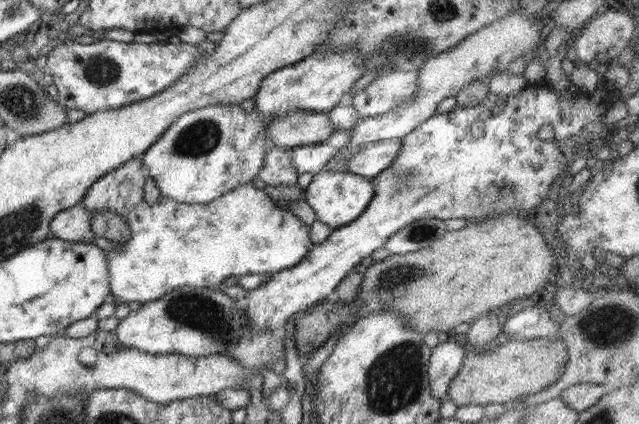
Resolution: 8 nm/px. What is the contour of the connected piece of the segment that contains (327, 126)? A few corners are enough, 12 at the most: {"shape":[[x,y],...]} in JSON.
{"shape":[[291,110],[266,126],[282,149],[317,145],[335,132],[328,113]]}

